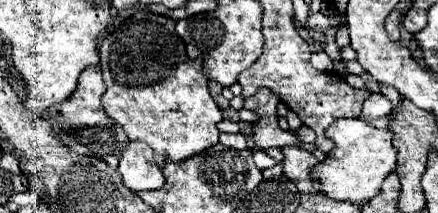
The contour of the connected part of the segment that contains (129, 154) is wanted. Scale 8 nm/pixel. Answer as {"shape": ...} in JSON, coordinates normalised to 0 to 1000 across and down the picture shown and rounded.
{"shape":[[[322,657],[290,676],[290,695],[276,714],[267,798],[276,808],[281,854],[299,901],[358,892],[377,864],[368,789],[349,751],[345,695]]]}

